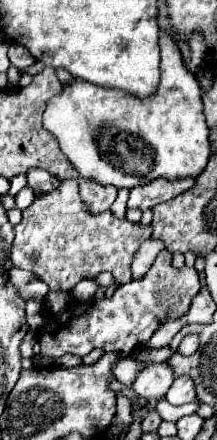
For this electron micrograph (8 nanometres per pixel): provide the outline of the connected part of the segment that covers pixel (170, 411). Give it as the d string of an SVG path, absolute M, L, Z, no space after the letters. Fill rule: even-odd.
M162 400L162 402L158 402L158 404L156 404L156 410L158 410L158 414L162 416L162 420L170 420L170 422L176 422L176 420L178 420L178 418L182 418L182 416L194 414L194 412L198 410L198 404L196 404L196 402L192 402L192 404L174 406L174 404L170 404L170 402Z

